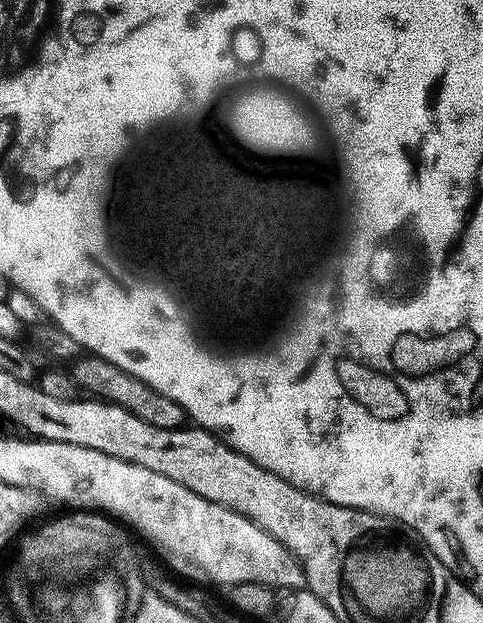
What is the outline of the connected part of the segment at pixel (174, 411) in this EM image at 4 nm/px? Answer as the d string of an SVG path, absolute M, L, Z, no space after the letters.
M84 354L78 356L69 369L70 377L78 387L78 390L87 390L92 396L100 400L108 401L110 404L121 406L131 410L132 414L145 423L151 423L154 427L161 427L163 430L182 428L187 421L185 409L173 399L167 398L161 392L155 391L149 385L143 383L138 377L123 372L121 368L115 367L111 362L102 359L96 354Z

